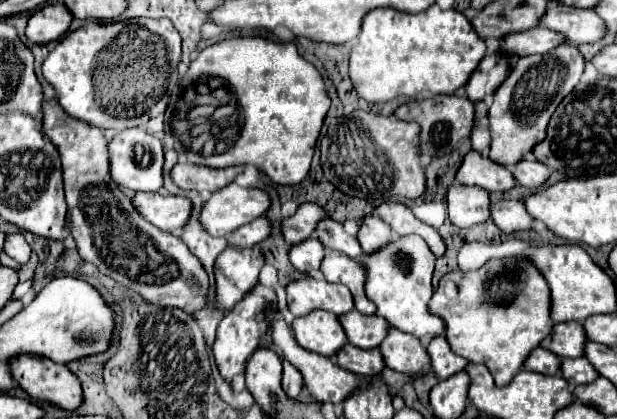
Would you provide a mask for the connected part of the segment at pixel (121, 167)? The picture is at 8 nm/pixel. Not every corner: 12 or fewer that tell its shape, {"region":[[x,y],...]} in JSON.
{"region":[[142,129],[108,143],[120,187],[162,191],[164,149]]}

